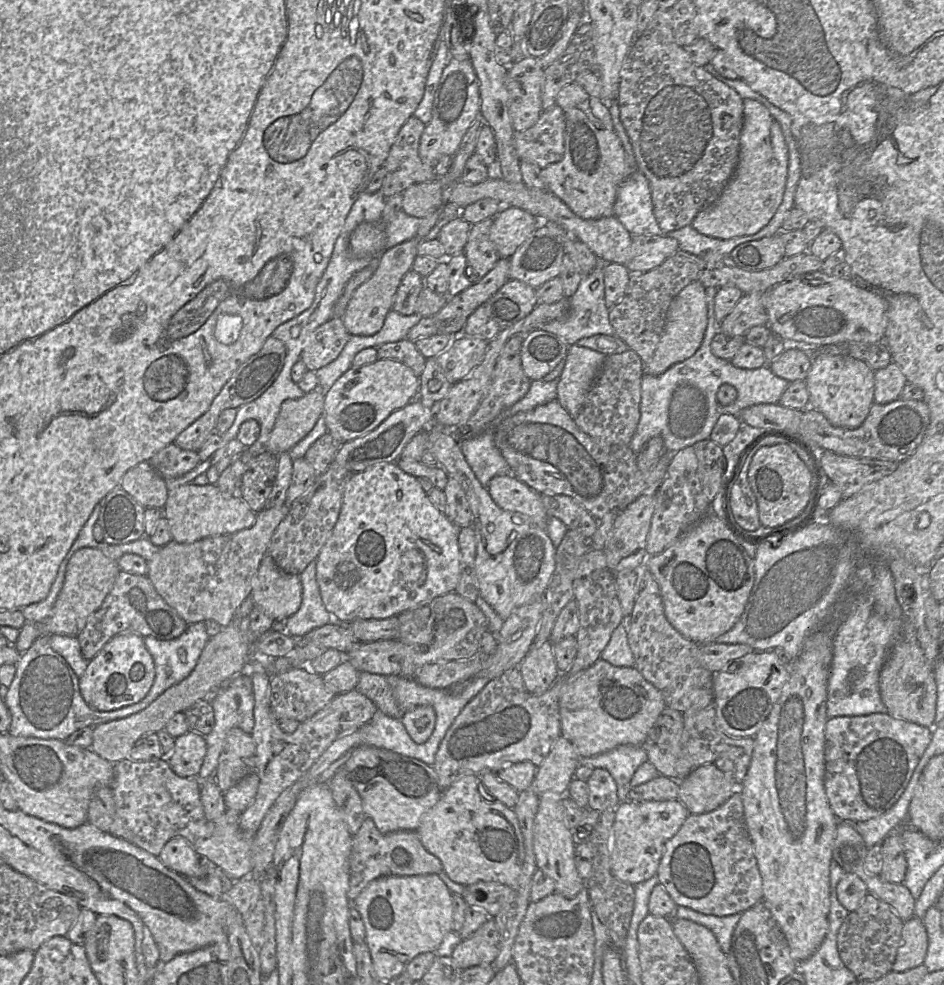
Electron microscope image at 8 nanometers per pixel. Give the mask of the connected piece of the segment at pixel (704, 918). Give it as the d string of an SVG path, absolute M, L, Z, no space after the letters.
M678 906L674 912L675 917L687 919L701 924L712 931L722 951L728 954L734 930L741 918L742 913L729 916L716 916L703 914L685 906Z

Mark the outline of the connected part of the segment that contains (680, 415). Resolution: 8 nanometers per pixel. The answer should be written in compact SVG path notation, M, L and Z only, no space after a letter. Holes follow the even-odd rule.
M707 287L707 327L698 350L688 359L678 362L660 375L644 373L641 379L640 420L629 444L638 454L651 438L659 436L669 453L692 446L698 441L709 439L721 413L738 416L744 409L763 403L778 403L790 382L775 375L769 365L756 369L734 366L729 360L715 356L711 342L720 331L720 322L714 314L714 297L718 288ZM722 384L731 384L737 390L737 398L729 405L720 406L717 391Z

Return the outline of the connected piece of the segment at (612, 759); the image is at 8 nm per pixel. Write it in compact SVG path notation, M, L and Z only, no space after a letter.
M621 745L593 757L581 758L579 765L606 769L616 783L619 802L623 802L629 799L630 781L635 771L647 760L645 747Z

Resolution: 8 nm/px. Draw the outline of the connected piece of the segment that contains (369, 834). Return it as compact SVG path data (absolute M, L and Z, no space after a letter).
M366 817L353 836L349 857L350 881L347 893L352 903L364 888L373 880L383 876L415 876L439 874L443 871L440 860L431 854L421 843L416 831L396 831L382 833L373 820Z

